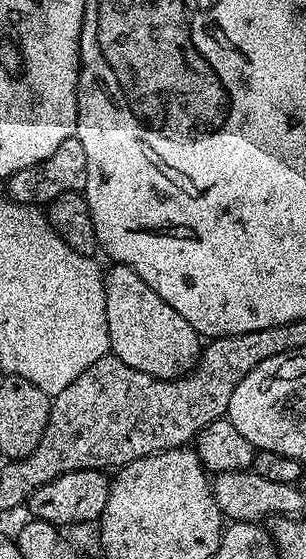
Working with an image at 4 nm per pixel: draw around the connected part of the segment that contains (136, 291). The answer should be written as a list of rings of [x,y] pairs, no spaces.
[[[113,263],[104,272],[105,300],[107,301],[107,333],[112,355],[119,357],[123,365],[139,369],[160,379],[179,379],[188,375],[195,366],[195,357],[203,350],[202,336],[197,334],[139,273],[127,265]]]

